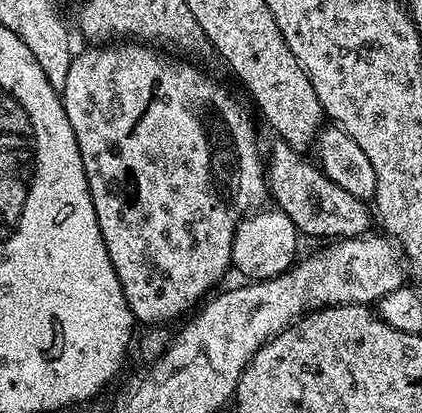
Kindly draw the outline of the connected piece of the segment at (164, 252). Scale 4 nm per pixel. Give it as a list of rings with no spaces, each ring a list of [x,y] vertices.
[[[109,41],[89,48],[89,51],[84,51],[81,55],[79,52],[73,58],[66,76],[66,87],[62,92],[66,117],[78,141],[78,153],[82,157],[102,241],[106,245],[106,253],[110,253],[114,273],[118,273],[118,281],[130,305],[132,316],[141,324],[148,323],[144,325],[168,325],[171,319],[178,318],[188,310],[191,312],[213,290],[211,287],[230,271],[234,233],[241,219],[253,209],[259,208],[264,198],[269,198],[262,147],[260,151],[259,145],[256,144],[256,127],[252,124],[251,117],[244,112],[243,105],[222,84],[215,83],[206,72],[199,71],[194,64],[183,63],[180,59],[167,59],[162,52],[156,51],[160,49],[143,41]]]

